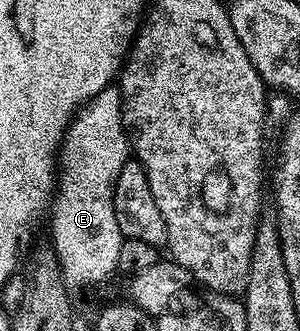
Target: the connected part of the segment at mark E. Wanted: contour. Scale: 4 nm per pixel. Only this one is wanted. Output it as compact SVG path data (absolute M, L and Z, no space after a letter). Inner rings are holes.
M110 84L103 92L78 109L65 131L59 151L59 173L55 178L55 193L51 203L53 214L53 243L51 249L57 256L57 264L61 267L61 280L70 295L77 296L88 286L96 282L105 282L109 274L118 273L117 261L123 235L119 228L119 220L115 220L115 180L119 180L119 172L123 172L123 164L130 161L131 142L127 137L125 116L121 112L120 85Z

